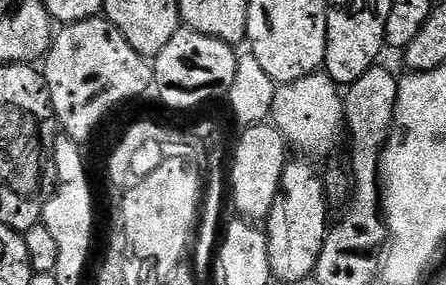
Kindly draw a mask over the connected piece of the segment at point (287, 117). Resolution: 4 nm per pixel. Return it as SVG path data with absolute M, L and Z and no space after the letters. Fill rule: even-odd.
M324 73L280 84L274 93L271 122L280 129L286 144L305 157L330 156L342 146L341 138L344 140L347 135L342 92L332 77Z

